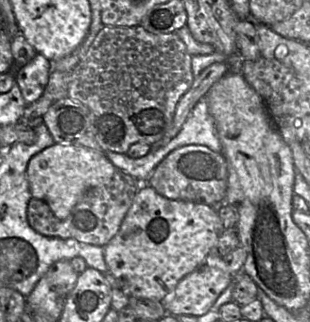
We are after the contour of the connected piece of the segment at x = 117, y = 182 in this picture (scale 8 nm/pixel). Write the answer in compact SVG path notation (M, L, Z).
M117 169L107 184L87 190L64 220L58 219L45 201L32 197L27 209L28 223L33 230L44 236L73 238L83 243L104 247L119 231L141 185L141 182Z

